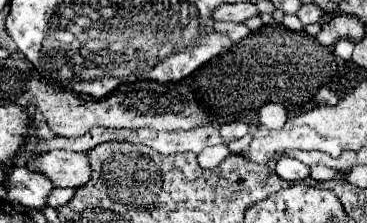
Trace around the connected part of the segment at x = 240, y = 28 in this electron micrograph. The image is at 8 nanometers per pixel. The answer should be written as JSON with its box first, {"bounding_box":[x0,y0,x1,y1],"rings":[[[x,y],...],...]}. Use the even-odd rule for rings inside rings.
{"bounding_box":[214,23,250,41],"rings":[[[216,23],[214,27],[216,27],[216,31],[228,31],[228,35],[234,41],[240,41],[250,35],[250,29],[244,23]]]}

